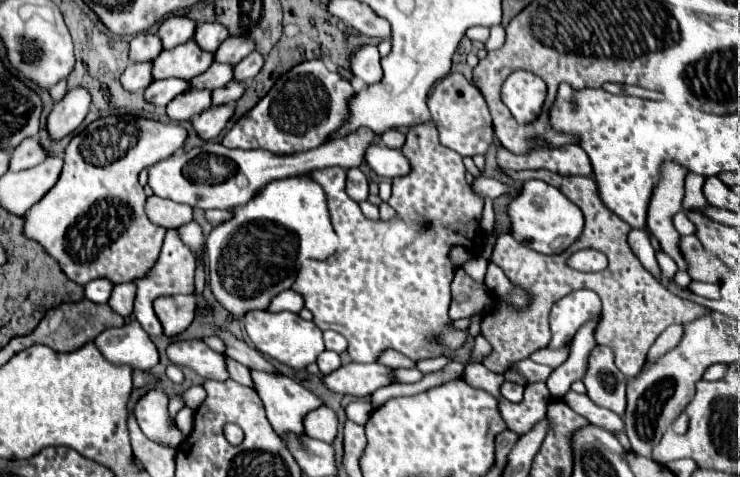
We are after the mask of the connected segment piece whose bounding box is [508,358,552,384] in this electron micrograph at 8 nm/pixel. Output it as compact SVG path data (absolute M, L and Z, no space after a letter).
M520 360L520 362L514 362L508 370L516 370L518 374L522 374L526 378L528 384L534 384L534 382L546 382L546 378L550 376L552 368L548 366L542 366L542 364L536 364L532 360Z

